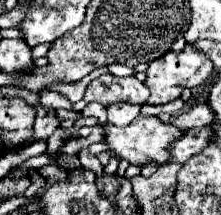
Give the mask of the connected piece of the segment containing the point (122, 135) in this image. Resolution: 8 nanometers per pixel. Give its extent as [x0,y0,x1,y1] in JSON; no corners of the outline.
[99,114,183,164]

